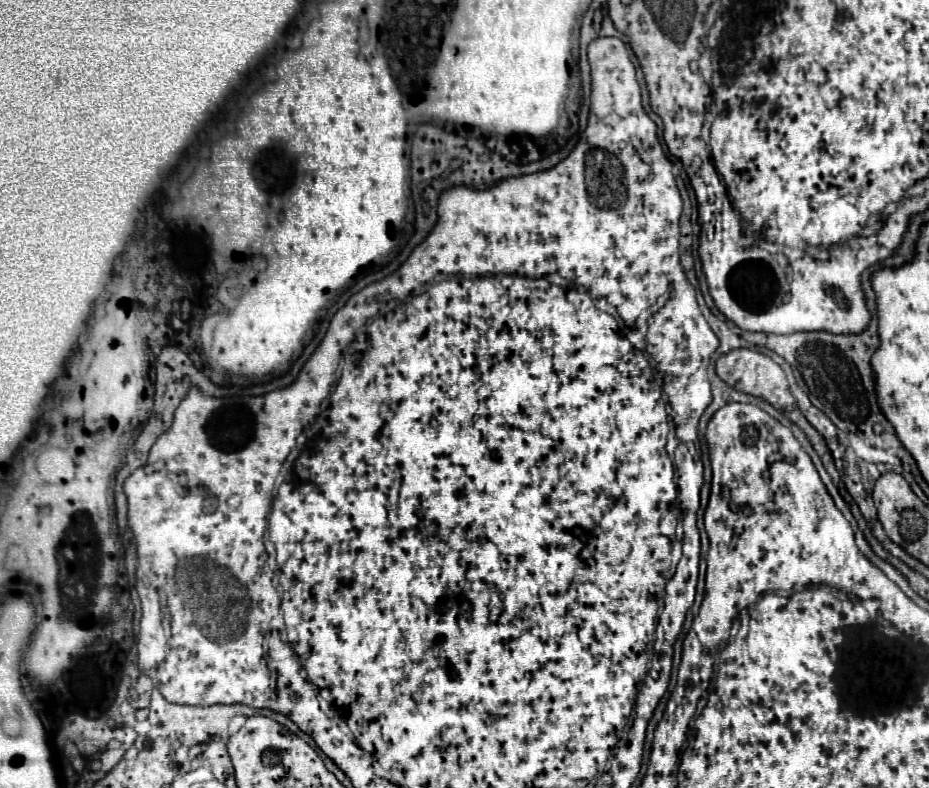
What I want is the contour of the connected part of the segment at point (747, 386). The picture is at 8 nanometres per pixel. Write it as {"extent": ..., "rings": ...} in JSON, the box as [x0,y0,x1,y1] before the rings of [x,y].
{"extent":[716,348,796,410],"rings":[[[738,348],[738,350],[732,350],[728,354],[722,354],[716,360],[716,374],[726,384],[730,384],[732,388],[738,388],[740,392],[762,398],[762,400],[770,402],[776,410],[786,410],[786,406],[796,404],[794,396],[788,390],[788,380],[786,380],[784,370],[770,356],[764,356],[760,352],[754,352],[754,350],[748,350],[748,348]]]}

